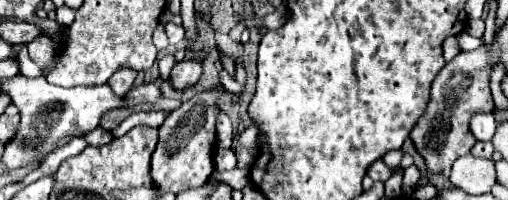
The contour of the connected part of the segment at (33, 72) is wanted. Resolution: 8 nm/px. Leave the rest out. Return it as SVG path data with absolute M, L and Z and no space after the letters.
M23 44L19 51L18 60L20 61L20 73L26 77L35 78L44 76L44 71L30 59L27 44Z

